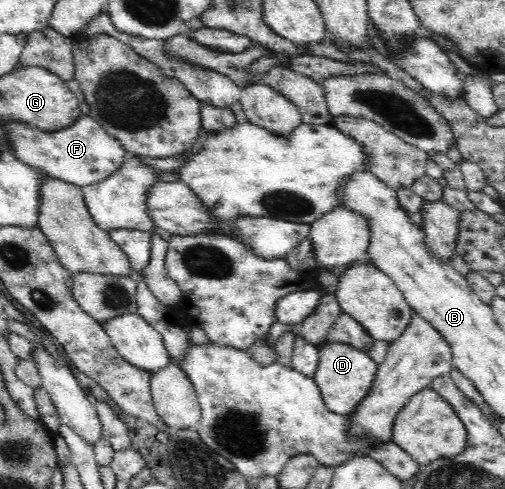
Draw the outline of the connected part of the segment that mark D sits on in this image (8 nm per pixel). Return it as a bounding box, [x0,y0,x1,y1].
[312,338,378,415]

